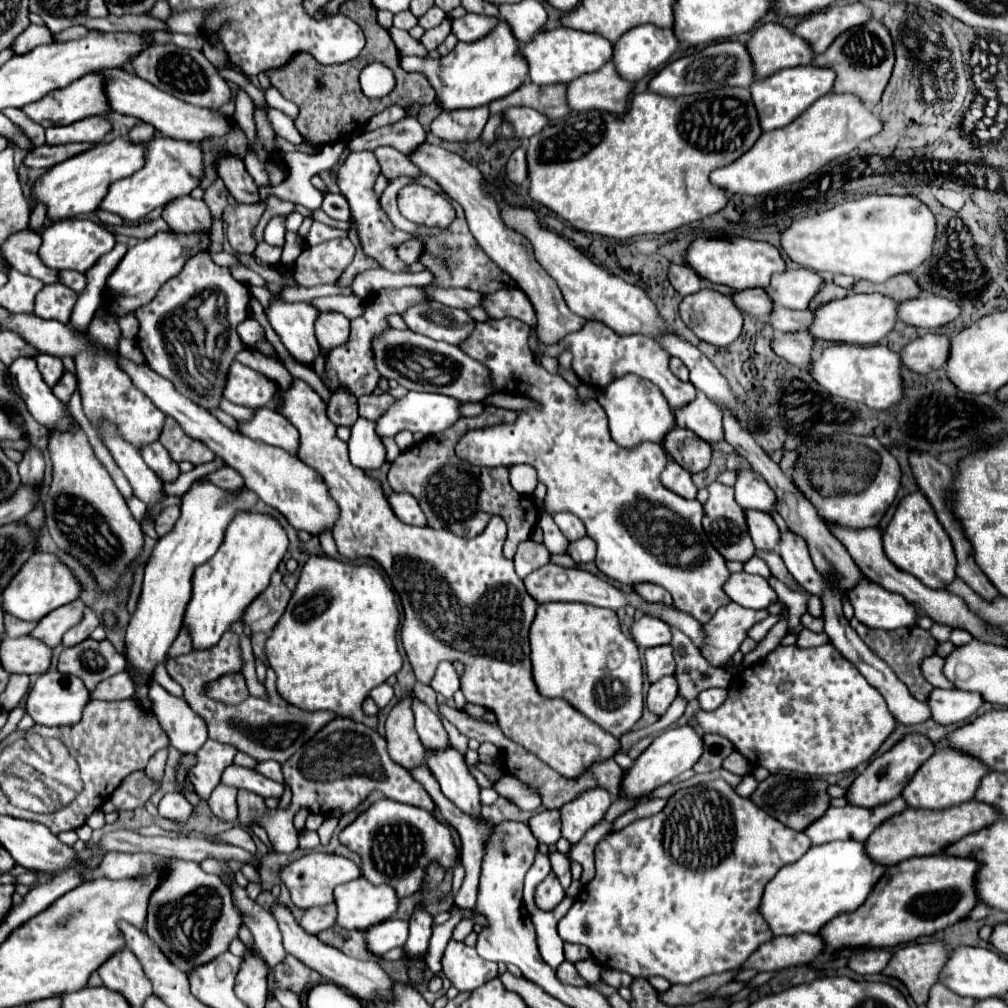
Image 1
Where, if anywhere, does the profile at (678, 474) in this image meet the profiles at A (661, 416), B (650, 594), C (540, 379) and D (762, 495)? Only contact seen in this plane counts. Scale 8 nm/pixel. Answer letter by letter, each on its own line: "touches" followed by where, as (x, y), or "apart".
A: apart
B: apart
C: touches (669, 488)
D: apart

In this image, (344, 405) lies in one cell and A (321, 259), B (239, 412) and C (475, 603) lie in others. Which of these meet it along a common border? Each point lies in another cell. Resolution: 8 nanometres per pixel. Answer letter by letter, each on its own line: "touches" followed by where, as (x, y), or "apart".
A: apart
B: apart
C: touches (329, 417)

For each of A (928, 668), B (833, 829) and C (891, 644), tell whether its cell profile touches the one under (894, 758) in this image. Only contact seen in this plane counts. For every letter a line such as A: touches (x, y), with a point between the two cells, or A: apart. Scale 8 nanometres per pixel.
A: apart
B: touches (875, 807)
C: apart

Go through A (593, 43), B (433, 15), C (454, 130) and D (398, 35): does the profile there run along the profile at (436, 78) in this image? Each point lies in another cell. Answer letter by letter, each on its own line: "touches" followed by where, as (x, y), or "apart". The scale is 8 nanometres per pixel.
A: touches (523, 60)
B: apart
C: touches (466, 108)
D: touches (414, 56)

